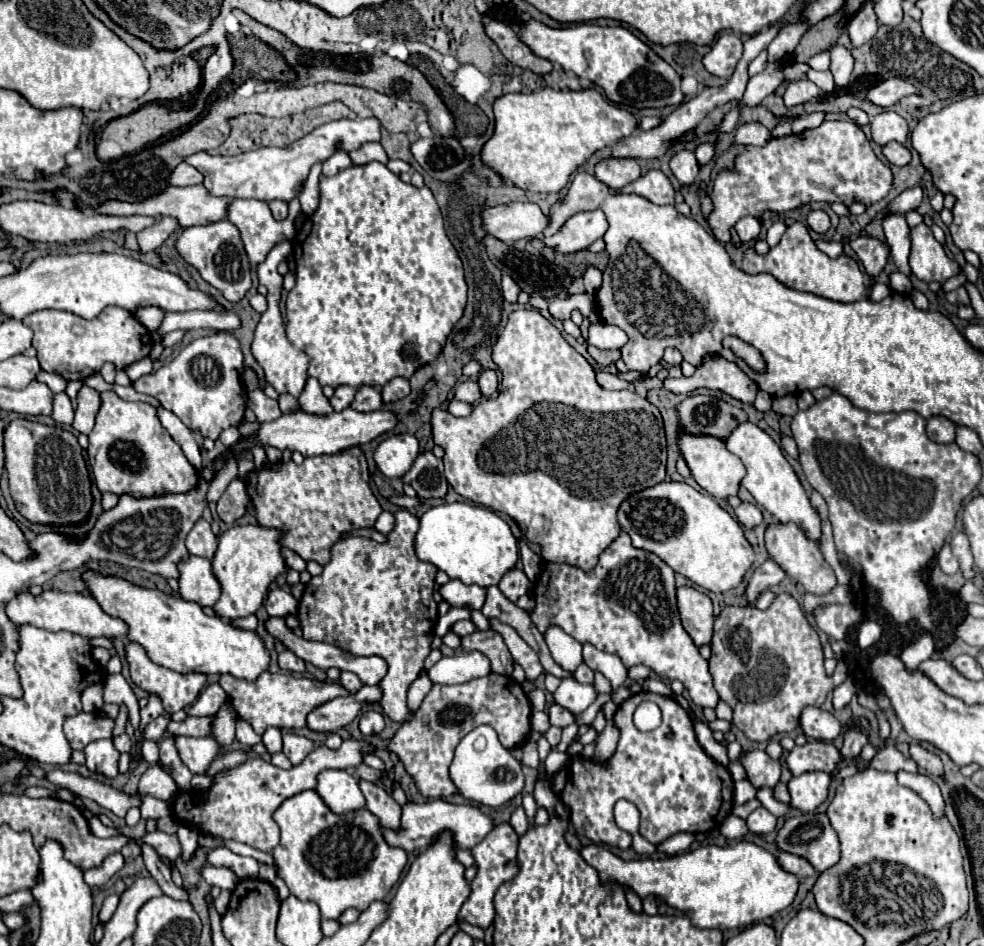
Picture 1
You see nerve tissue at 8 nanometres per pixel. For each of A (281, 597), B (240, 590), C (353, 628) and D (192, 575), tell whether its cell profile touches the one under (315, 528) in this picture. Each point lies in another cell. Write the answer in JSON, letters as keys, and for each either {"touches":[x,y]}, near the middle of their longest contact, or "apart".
{"A":"apart","B":{"touches":[276,530]},"C":{"touches":[329,551]},"D":"apart"}

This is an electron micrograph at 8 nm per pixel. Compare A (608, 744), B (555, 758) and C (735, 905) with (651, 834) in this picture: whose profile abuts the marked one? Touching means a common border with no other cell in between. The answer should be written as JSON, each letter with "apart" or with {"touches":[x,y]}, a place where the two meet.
{"A":{"touches":[615,748]},"B":{"touches":[563,766]},"C":{"touches":[599,844]}}

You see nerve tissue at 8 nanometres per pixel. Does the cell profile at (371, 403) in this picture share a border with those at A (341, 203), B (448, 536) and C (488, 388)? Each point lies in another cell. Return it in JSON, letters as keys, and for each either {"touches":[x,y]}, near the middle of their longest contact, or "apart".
{"A":{"touches":[369,384]},"B":"apart","C":"apart"}

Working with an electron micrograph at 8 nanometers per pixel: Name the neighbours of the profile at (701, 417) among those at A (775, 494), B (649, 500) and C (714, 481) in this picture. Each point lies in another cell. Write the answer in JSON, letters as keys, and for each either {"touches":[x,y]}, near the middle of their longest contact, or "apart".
{"A":{"touches":[735,428]},"B":"apart","C":{"touches":[701,434]}}

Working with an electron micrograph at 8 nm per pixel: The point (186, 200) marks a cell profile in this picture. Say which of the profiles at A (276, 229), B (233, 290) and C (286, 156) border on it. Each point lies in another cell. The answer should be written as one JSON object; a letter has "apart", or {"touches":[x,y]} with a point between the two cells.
{"A":{"touches":[227,208]},"B":{"touches":[204,224]},"C":{"touches":[216,195]}}

